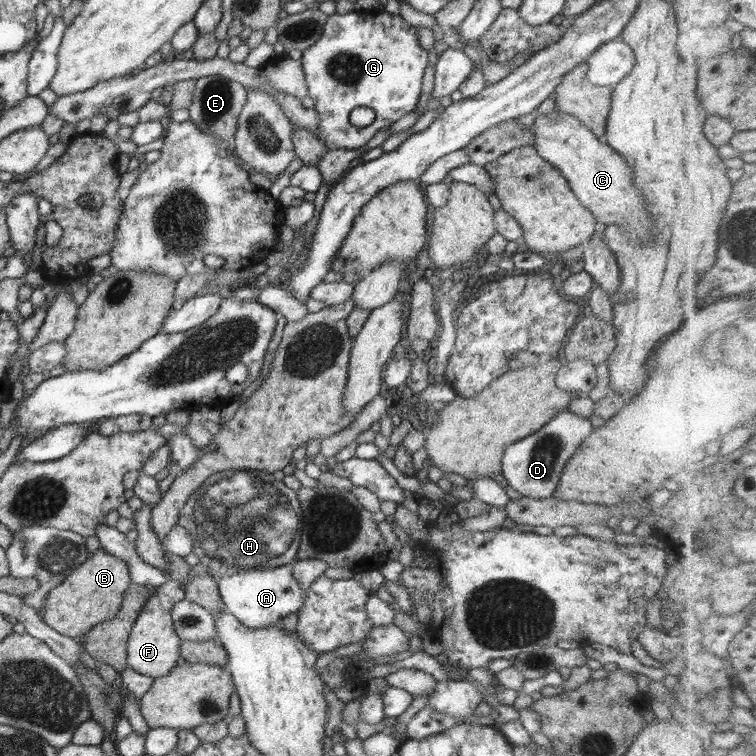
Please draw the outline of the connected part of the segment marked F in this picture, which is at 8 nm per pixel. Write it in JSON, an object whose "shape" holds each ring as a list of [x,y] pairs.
{"shape":[[[167,576],[167,582],[151,592],[149,602],[142,608],[142,612],[134,621],[130,636],[127,638],[128,667],[138,674],[151,676],[153,679],[162,678],[178,665],[181,657],[180,637],[176,634],[170,611],[174,604],[185,600],[185,584],[172,580]]]}

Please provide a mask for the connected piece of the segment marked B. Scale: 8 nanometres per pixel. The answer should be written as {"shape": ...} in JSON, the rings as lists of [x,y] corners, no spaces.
{"shape":[[[99,549],[49,593],[40,617],[60,634],[79,640],[79,636],[85,635],[94,625],[118,614],[123,595],[131,584],[129,565]]]}

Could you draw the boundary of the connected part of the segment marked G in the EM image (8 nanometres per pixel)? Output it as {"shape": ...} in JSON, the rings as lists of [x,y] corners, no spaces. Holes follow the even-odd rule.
{"shape":[[[354,10],[344,15],[334,13],[328,17],[319,40],[304,51],[301,59],[305,82],[307,85],[307,96],[310,96],[310,98],[314,99],[314,102],[316,102],[313,110],[318,114],[319,119],[319,124],[317,127],[317,130],[319,131],[317,132],[318,137],[323,141],[326,148],[328,148],[328,151],[336,149],[362,148],[365,144],[367,144],[370,138],[377,133],[377,131],[388,129],[392,124],[396,123],[406,114],[414,112],[421,94],[423,75],[426,67],[428,67],[428,50],[424,50],[424,48],[422,48],[416,34],[418,34],[418,30],[402,19],[400,15],[392,15],[383,10],[373,14]],[[360,107],[371,108],[376,113],[376,119],[372,122],[372,124],[370,124],[370,126],[366,126],[366,128],[357,128],[356,126],[352,126],[349,122],[349,117],[352,110]]]}

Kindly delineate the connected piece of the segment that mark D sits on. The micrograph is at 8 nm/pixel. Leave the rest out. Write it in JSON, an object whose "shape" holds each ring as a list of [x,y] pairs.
{"shape":[[[572,410],[558,412],[546,426],[506,447],[501,460],[501,474],[507,484],[524,497],[538,500],[552,497],[566,461],[574,455],[582,441],[590,436],[593,427],[590,419],[582,418]]]}

